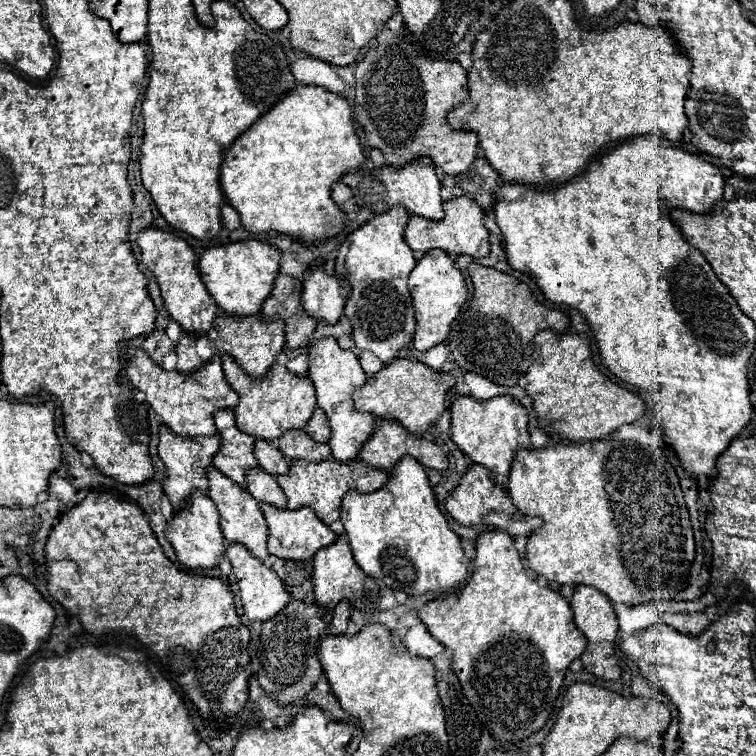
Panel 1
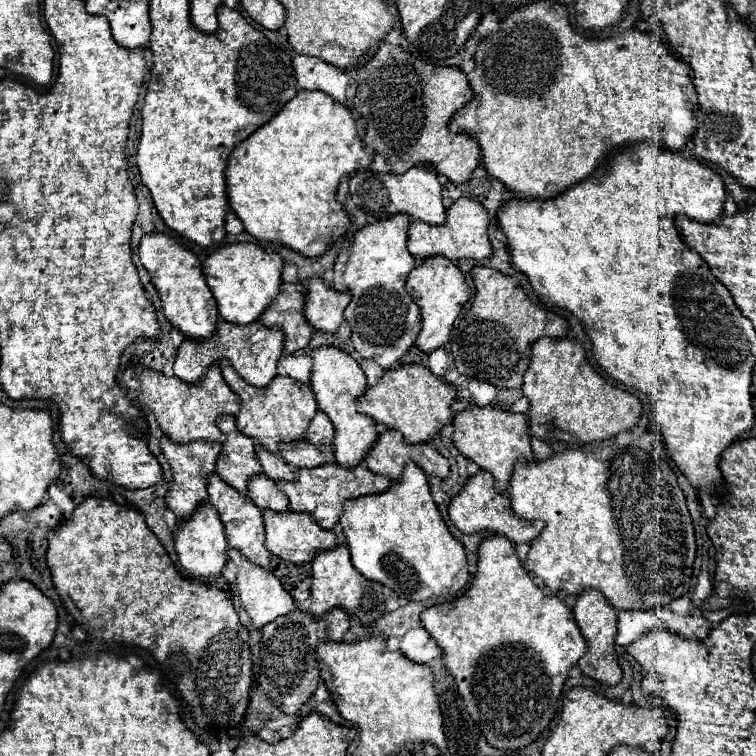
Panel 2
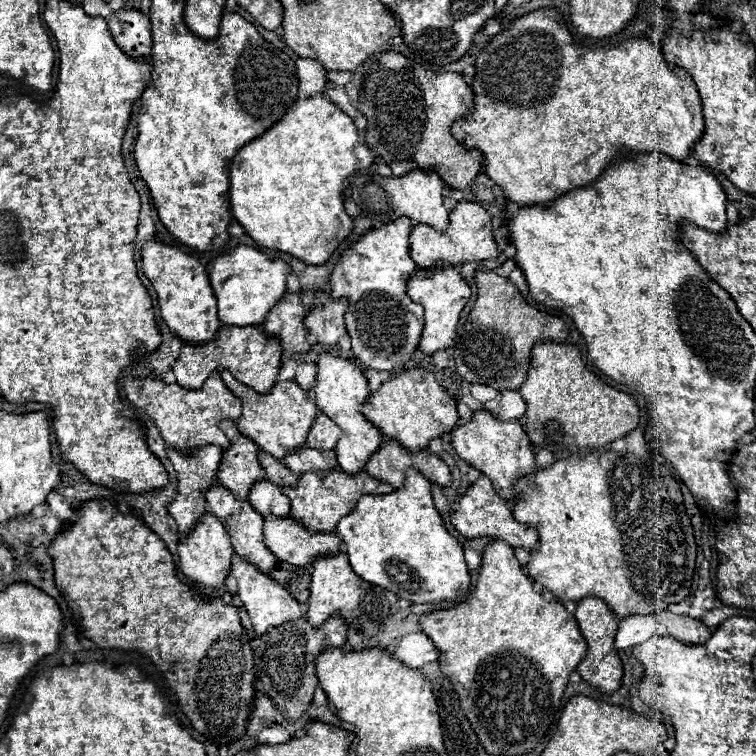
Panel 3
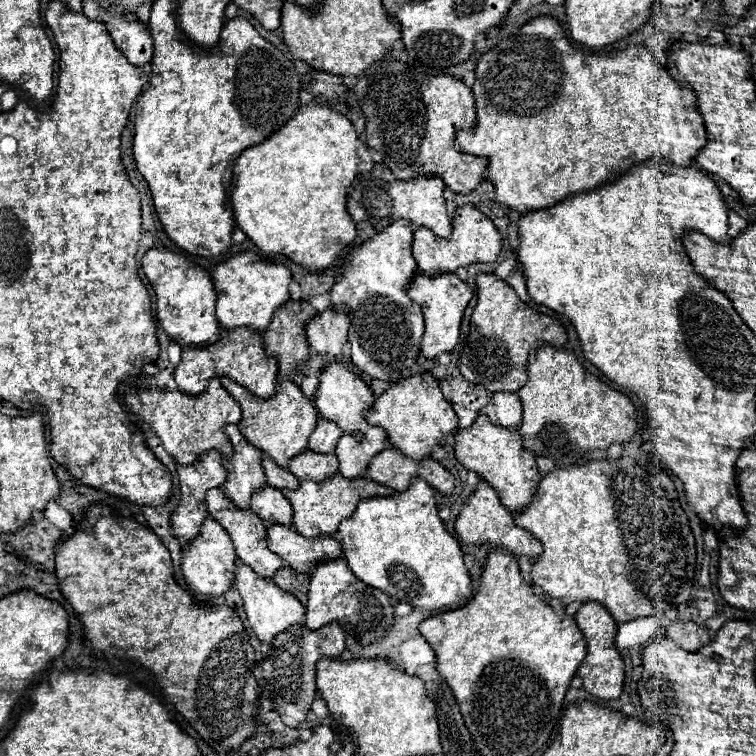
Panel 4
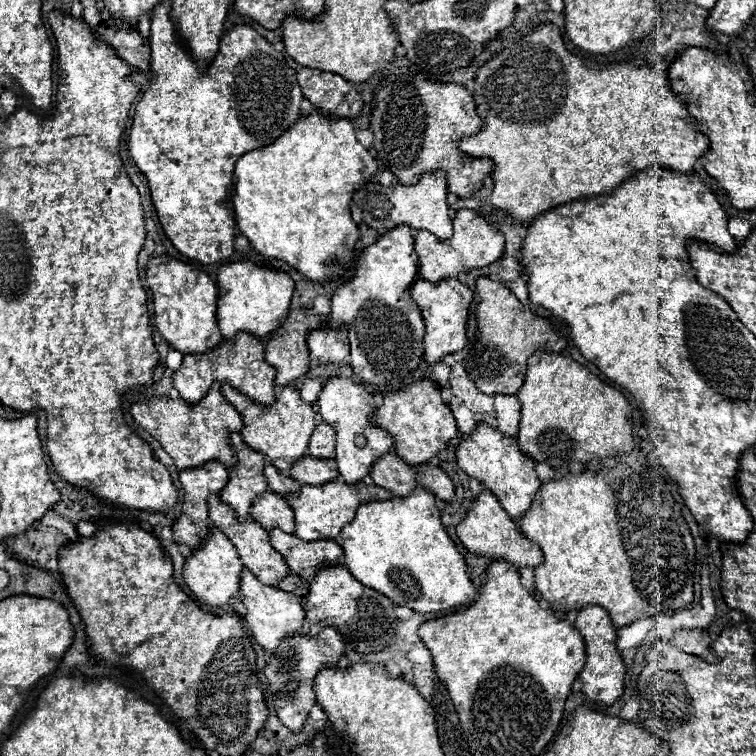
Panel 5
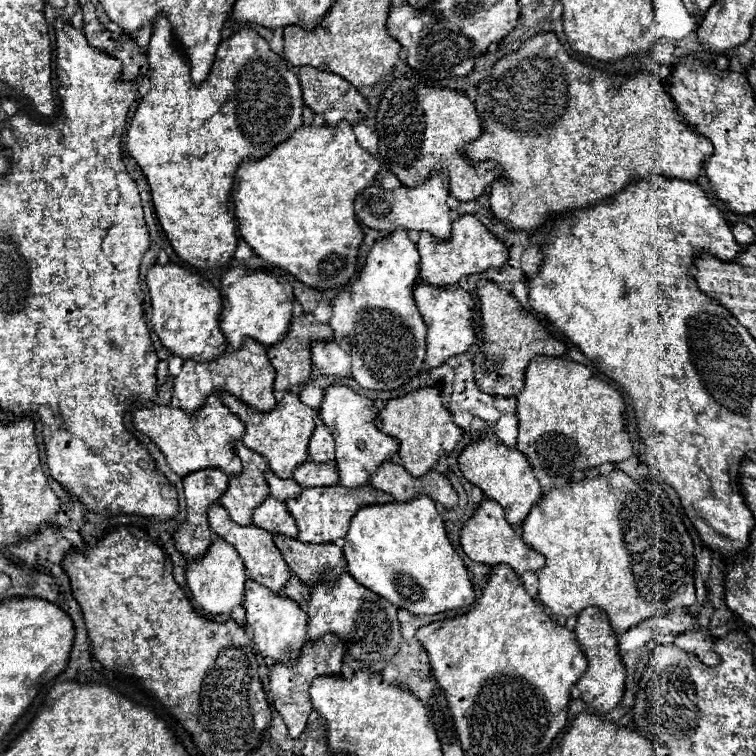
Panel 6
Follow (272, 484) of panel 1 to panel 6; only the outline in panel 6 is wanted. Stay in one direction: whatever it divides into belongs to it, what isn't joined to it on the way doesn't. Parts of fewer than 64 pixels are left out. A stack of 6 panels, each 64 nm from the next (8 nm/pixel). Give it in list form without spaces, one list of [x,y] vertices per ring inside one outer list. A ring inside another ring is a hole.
[[[268,496],[252,514],[252,520],[254,520],[254,526],[258,528],[264,528],[268,532],[278,532],[278,534],[284,534],[284,536],[290,536],[290,538],[296,538],[298,534],[298,528],[296,528],[296,522],[292,518],[292,514],[288,514],[288,508],[284,502],[276,502],[276,498]]]

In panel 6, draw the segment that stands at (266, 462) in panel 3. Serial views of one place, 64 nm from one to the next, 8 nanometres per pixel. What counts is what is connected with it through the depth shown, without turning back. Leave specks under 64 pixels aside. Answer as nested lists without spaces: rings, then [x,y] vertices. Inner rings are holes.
[[[266,470],[266,482],[270,486],[270,494],[276,500],[290,500],[290,498],[298,498],[302,492],[302,486],[296,484],[292,478],[290,480],[282,480],[276,478],[276,474],[272,474],[272,470]]]

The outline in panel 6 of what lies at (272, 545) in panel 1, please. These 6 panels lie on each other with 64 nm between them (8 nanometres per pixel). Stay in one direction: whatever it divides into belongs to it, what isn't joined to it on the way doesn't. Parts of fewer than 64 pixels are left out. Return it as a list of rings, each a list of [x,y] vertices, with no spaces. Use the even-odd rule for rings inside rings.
[[[274,534],[272,538],[276,548],[284,554],[290,570],[308,586],[318,584],[322,578],[332,580],[346,570],[342,548],[336,544],[304,546],[302,542],[296,542],[296,538],[284,534]]]

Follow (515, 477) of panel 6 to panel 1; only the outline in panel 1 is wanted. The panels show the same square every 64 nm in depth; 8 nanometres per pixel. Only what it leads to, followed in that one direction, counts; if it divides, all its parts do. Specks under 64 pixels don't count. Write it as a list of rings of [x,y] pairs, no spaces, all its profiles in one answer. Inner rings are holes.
[[[454,396],[452,406],[452,440],[458,448],[472,458],[472,462],[492,470],[496,484],[508,484],[510,462],[516,450],[530,446],[528,436],[528,412],[512,396],[496,396],[490,400],[476,400],[472,396]]]

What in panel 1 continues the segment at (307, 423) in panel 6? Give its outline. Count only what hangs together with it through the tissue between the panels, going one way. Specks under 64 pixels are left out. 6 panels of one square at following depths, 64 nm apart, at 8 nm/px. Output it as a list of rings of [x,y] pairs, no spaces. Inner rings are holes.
[[[230,354],[222,356],[222,366],[224,366],[228,384],[240,396],[234,416],[236,416],[236,426],[242,432],[268,440],[268,442],[274,442],[286,430],[304,428],[306,422],[312,418],[312,412],[316,408],[316,396],[314,396],[314,386],[308,378],[300,378],[300,376],[288,372],[288,368],[274,364],[266,376],[256,380],[256,378],[250,378],[244,370],[240,370],[240,366],[234,362],[234,358]]]

